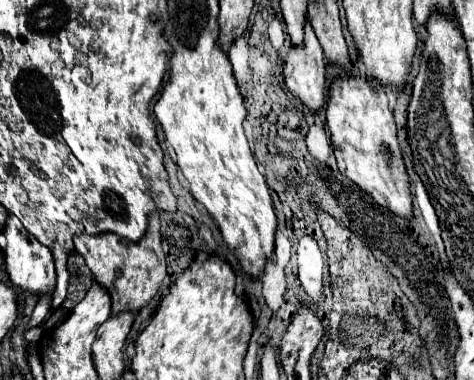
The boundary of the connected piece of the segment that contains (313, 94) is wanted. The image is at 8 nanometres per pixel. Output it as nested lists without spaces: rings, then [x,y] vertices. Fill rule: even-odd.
[[[306,22],[304,28],[304,44],[288,52],[284,64],[284,82],[308,110],[318,112],[324,106],[326,62],[310,22]]]

